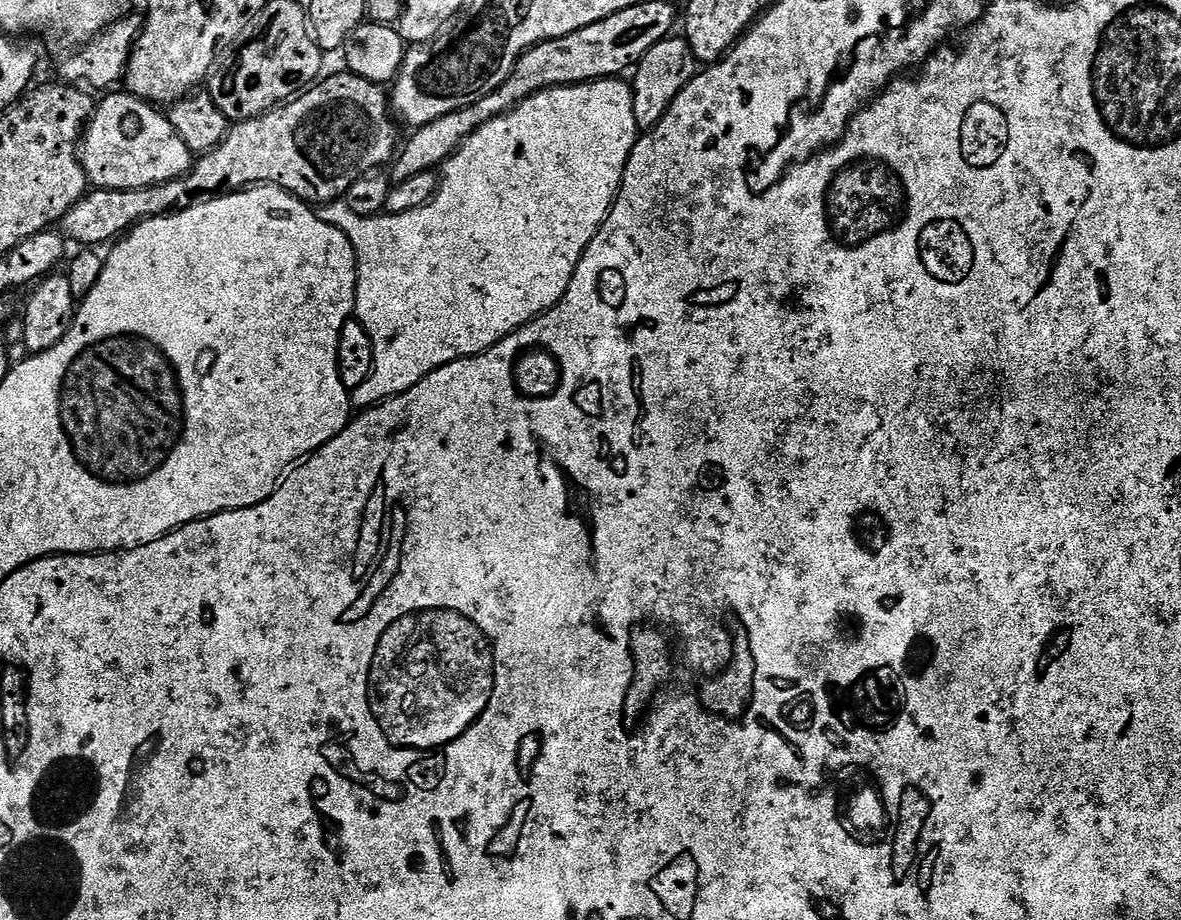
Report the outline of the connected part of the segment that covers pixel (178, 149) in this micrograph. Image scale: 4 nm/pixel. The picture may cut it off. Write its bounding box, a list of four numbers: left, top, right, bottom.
[78,92,194,190]

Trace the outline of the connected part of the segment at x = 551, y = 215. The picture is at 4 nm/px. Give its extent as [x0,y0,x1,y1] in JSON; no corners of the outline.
[342,78,638,410]

